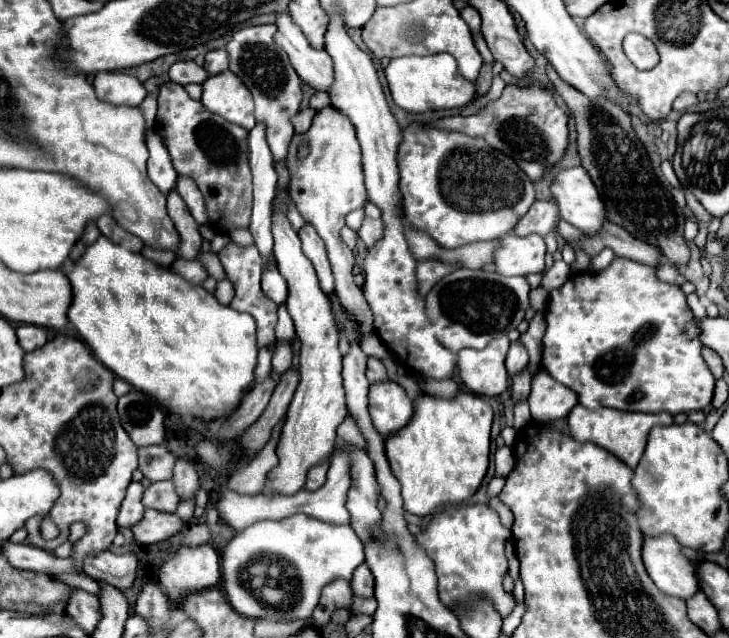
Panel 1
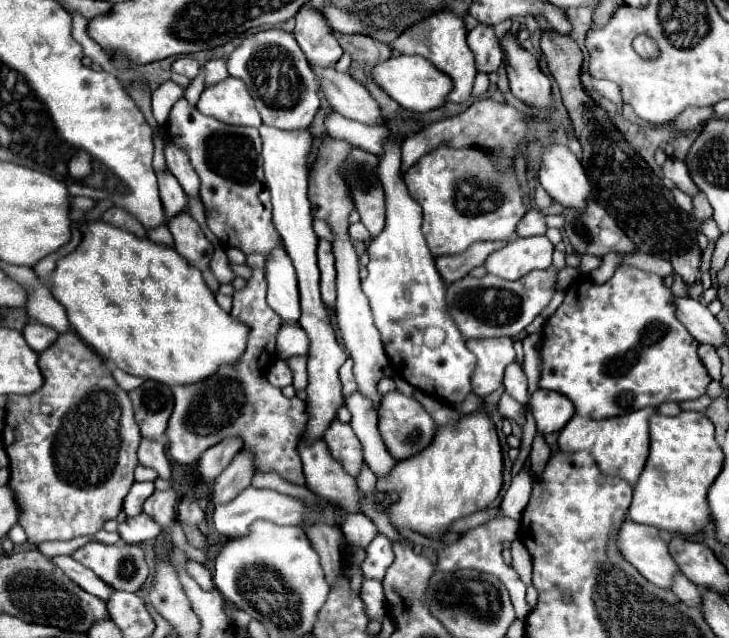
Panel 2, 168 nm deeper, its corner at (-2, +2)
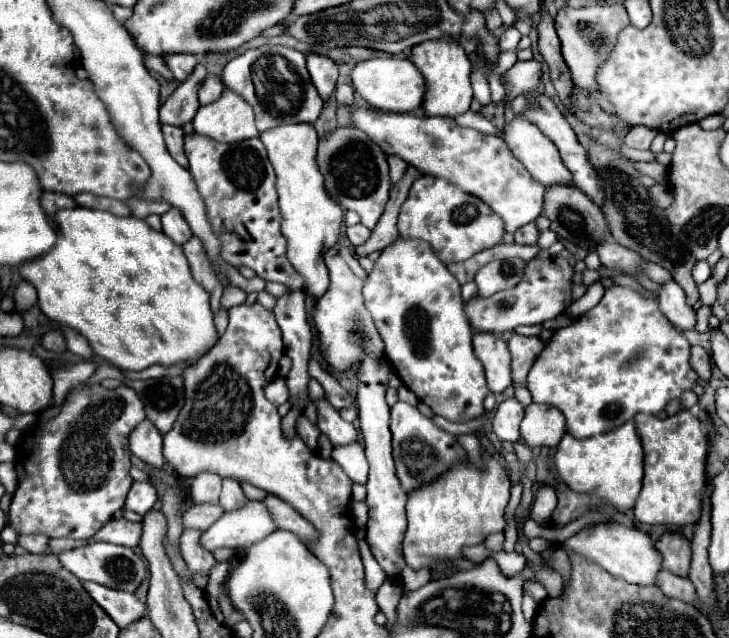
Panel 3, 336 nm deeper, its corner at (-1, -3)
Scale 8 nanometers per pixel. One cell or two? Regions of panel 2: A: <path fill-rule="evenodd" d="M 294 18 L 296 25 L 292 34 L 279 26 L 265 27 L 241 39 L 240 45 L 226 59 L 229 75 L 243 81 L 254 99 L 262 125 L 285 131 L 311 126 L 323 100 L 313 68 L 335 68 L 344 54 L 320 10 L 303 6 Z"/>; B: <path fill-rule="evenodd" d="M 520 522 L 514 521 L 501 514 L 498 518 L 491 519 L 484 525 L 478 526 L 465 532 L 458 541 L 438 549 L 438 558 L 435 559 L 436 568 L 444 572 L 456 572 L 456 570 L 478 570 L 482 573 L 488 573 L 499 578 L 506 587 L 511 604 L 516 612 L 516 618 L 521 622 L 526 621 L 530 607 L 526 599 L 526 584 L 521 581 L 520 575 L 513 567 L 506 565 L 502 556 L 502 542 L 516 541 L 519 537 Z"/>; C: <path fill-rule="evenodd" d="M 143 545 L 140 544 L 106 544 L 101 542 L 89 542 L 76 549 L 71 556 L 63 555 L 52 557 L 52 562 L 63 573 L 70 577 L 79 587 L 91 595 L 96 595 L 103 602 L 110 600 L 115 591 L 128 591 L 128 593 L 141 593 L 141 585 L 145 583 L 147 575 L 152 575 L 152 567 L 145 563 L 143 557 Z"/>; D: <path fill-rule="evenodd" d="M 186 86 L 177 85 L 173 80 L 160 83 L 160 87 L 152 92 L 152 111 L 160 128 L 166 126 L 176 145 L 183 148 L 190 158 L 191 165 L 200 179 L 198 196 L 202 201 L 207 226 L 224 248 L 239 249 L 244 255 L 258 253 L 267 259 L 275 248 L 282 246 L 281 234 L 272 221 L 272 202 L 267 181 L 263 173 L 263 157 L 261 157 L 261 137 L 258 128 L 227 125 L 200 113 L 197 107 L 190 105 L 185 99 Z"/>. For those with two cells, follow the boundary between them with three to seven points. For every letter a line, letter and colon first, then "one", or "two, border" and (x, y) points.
A: two, border (292, 34), (301, 51), (312, 68)
B: one
C: two, border (69, 556), (86, 566), (115, 590)
D: two, border (184, 98), (180, 99), (170, 109), (166, 125)

